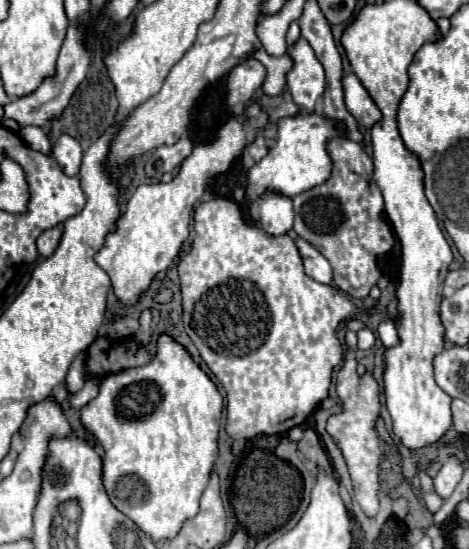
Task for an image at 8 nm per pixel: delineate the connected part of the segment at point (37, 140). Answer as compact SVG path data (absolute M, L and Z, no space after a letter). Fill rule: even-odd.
M31 125L21 127L20 135L30 148L47 156L51 156L53 143L50 142L48 136L43 131L43 128Z

